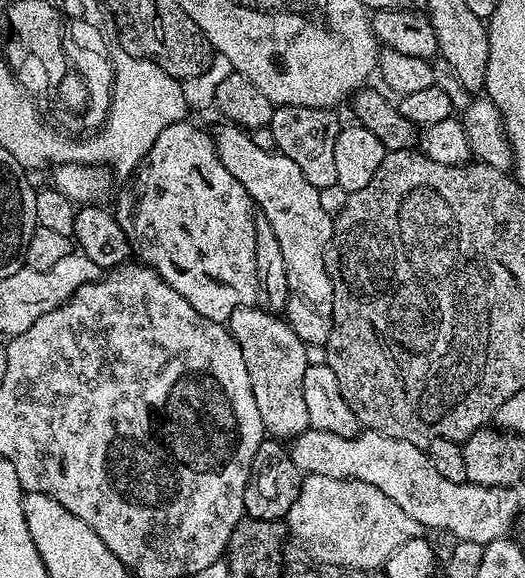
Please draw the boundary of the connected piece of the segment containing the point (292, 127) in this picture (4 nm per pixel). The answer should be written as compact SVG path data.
M278 106L273 111L268 128L274 137L276 149L287 160L295 160L299 164L299 172L307 176L307 180L316 190L331 188L337 185L335 176L335 140L341 131L342 119L336 118L333 110L319 108L303 108L302 106Z

